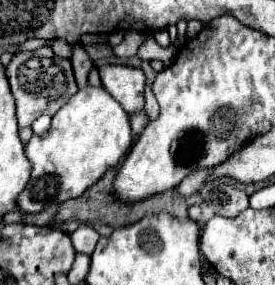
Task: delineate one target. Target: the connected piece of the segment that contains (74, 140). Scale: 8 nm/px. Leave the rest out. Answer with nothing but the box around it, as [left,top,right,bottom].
[16,87,132,213]

